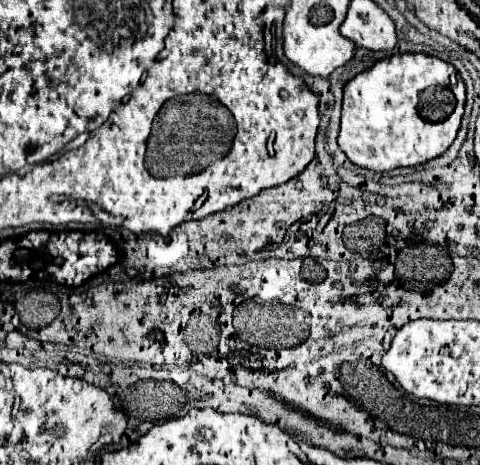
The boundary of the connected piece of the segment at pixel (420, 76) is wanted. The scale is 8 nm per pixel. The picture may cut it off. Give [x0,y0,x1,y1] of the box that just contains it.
[338,54,464,170]

